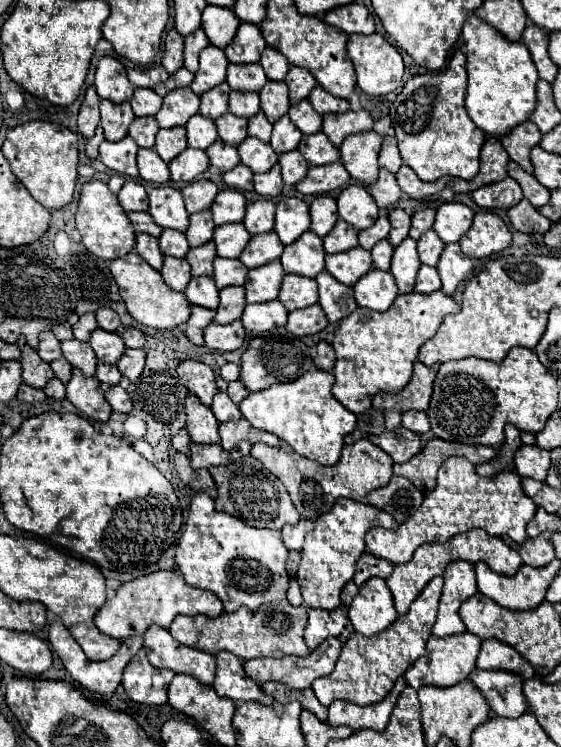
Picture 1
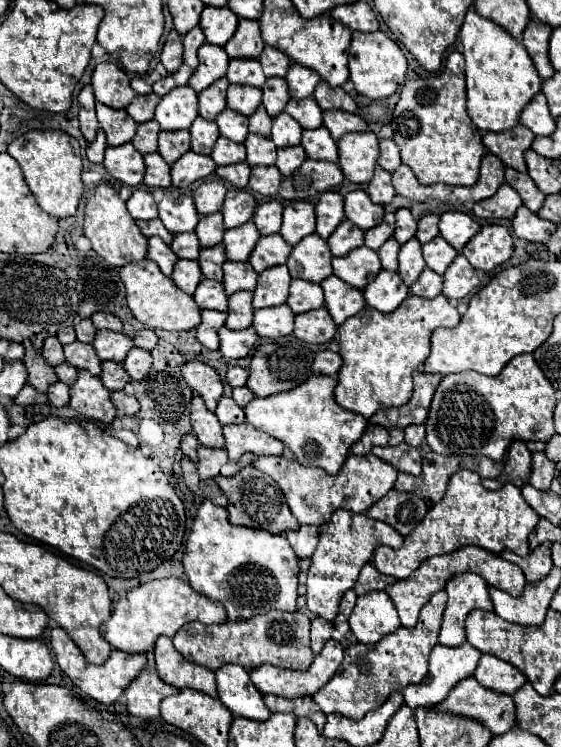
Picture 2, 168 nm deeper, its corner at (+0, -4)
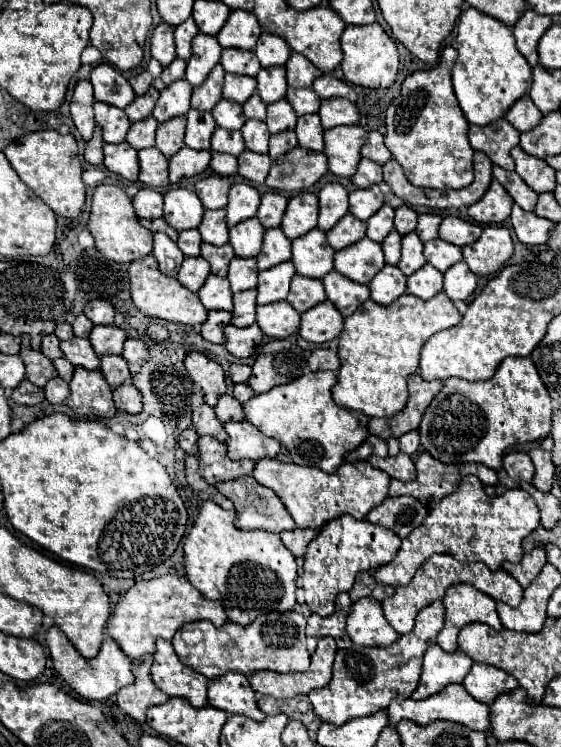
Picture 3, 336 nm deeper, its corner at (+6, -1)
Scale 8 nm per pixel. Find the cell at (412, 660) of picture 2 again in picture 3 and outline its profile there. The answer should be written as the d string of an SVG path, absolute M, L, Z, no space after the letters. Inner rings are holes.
M439 600L425 606L415 618L413 632L399 636L399 640L391 644L389 648L351 646L347 650L339 650L333 664L331 684L321 690L313 690L309 694L309 702L315 714L323 722L341 726L347 720L353 720L359 716L371 716L377 710L385 710L391 704L391 700L409 698L419 684L423 654L429 646L435 644L437 634L443 628L443 620L445 620L445 606Z

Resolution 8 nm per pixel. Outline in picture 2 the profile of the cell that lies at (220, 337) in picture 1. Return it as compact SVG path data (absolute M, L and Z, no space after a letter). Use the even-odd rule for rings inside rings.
M221 327L217 333L219 333L219 343L221 343L219 351L229 359L247 357L259 339L253 327L247 327L243 331L231 331L227 327Z

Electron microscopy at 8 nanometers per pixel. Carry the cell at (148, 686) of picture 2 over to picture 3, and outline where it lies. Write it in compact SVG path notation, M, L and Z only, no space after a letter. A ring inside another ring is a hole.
M143 656L133 660L135 682L117 692L117 706L137 722L145 720L147 708L165 704L169 700L169 696L153 684L151 666L153 666L153 656Z

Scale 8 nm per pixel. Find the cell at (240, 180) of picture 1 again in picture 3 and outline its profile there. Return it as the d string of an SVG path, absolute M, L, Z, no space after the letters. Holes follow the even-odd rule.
M213 152L209 166L221 176L235 176L237 174L237 158L231 156L231 154Z

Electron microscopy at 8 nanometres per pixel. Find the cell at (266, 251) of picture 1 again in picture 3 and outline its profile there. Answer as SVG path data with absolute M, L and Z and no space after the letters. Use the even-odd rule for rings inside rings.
M281 228L267 230L263 240L263 250L257 256L257 268L269 270L287 260L291 260L291 240L285 238L285 232Z

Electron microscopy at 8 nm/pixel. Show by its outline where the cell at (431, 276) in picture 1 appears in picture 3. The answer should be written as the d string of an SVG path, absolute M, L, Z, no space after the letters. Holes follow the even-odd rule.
M425 264L421 270L417 270L407 278L407 292L421 300L429 300L441 290L443 290L443 274L431 264Z

